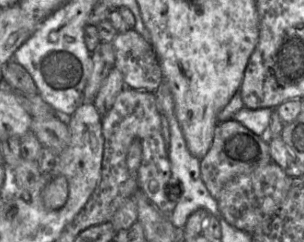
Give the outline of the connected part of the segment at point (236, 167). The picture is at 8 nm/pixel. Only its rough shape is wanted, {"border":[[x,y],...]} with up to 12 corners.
{"border":[[231,119],[200,160],[217,199],[228,181],[271,162],[268,142]]}

